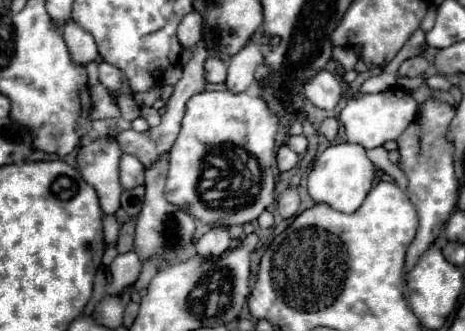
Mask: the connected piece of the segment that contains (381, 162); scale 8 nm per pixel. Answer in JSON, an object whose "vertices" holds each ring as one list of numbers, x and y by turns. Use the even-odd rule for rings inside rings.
{"vertices":[[375,147,375,149,369,149,367,151,367,157,371,159,371,163,375,165,375,169,381,169,385,171,387,175,391,175,395,179,395,183,401,187,401,189,407,189,407,177,403,175,403,171,399,171,397,165,393,165,389,161,389,155,383,147]]}

